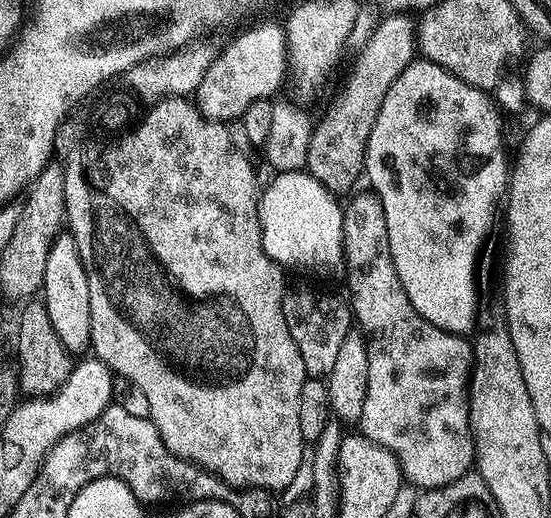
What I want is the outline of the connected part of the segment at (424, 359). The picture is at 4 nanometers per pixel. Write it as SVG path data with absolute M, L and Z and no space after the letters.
M371 192L357 193L344 211L344 259L346 275L348 274L348 294L354 315L354 322L368 340L368 355L370 356L370 384L366 388L366 404L362 404L362 416L358 423L359 433L364 434L374 444L382 444L382 448L392 450L400 465L400 473L412 486L433 490L439 486L450 484L462 475L469 473L474 466L474 451L472 449L472 426L468 423L468 384L472 376L472 342L467 337L451 334L430 320L422 320L418 312L414 312L414 304L410 304L410 296L406 296L406 288L402 288L402 280L398 280L398 272L394 272L394 260L390 256L390 236L386 232L386 216L382 212L382 204Z

